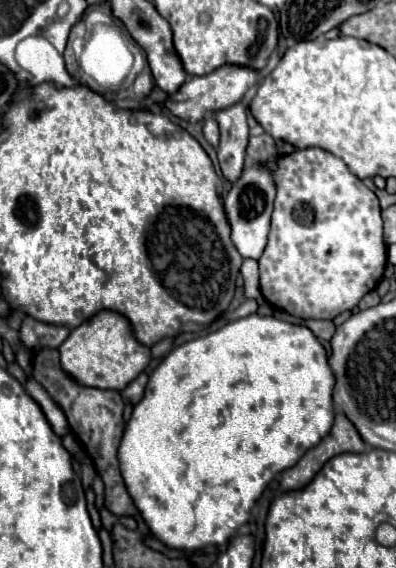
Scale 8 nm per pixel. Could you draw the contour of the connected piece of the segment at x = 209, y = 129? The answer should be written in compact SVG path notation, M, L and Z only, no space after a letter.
M209 116L209 118L205 120L203 136L205 136L205 140L207 140L211 146L217 148L217 144L219 144L219 126L217 126L217 120L215 120L213 116Z

